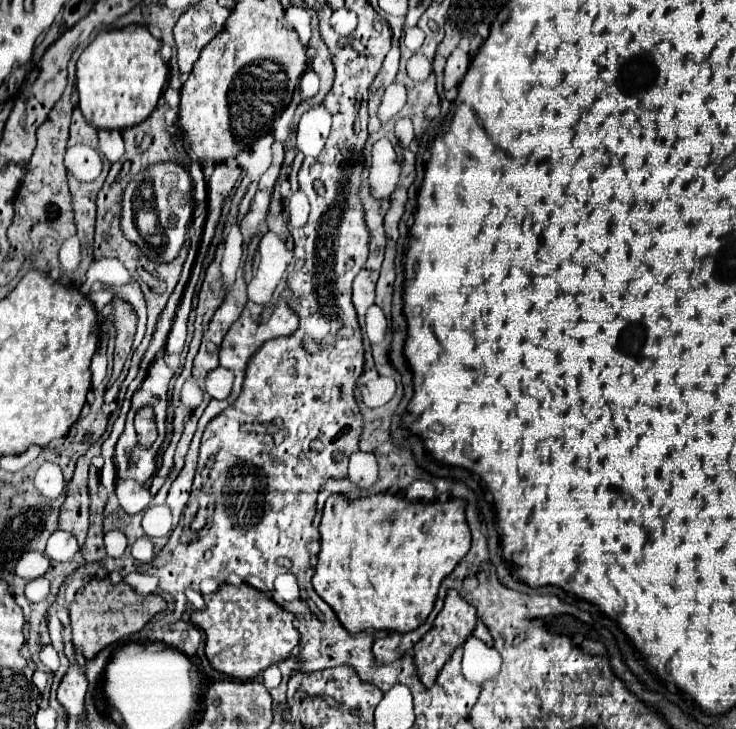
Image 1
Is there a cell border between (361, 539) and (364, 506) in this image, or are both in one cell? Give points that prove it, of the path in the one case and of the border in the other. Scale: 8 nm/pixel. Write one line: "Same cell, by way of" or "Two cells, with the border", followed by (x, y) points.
Same cell, by way of (361, 523)

